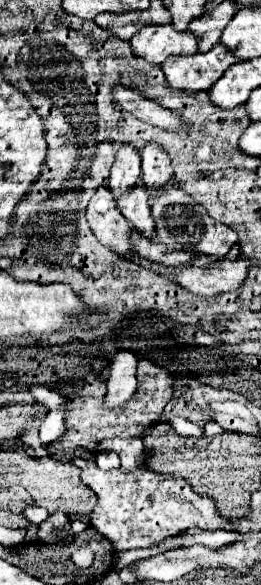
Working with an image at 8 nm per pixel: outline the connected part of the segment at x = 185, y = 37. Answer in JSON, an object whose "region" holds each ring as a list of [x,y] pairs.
{"region":[[[173,23],[167,25],[145,25],[131,39],[133,53],[145,57],[151,63],[161,65],[169,55],[193,55],[197,53],[197,37],[185,31],[173,29]]]}

